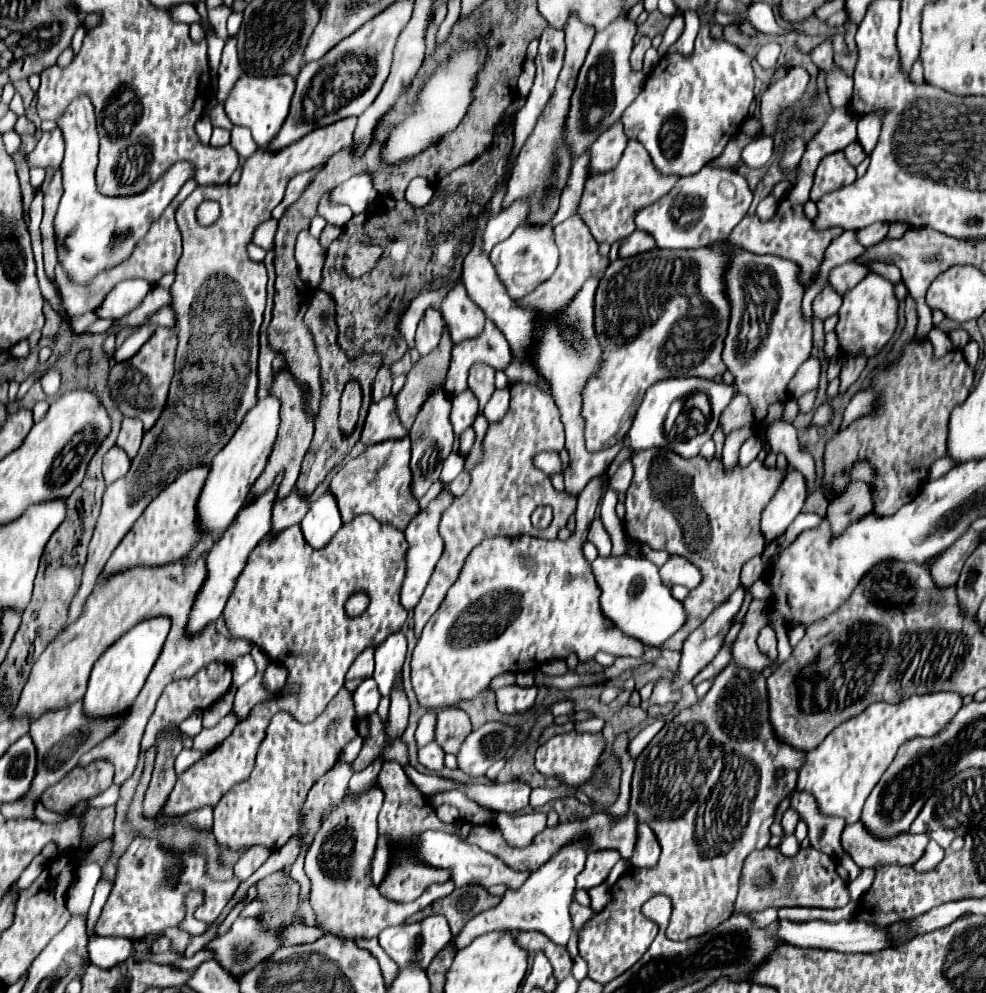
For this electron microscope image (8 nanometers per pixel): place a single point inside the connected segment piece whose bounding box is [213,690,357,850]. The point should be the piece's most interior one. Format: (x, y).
(264, 809)

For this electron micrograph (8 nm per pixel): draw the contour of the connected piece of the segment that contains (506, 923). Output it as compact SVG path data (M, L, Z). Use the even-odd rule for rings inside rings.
M581 840L581 842L573 842L573 844L565 846L547 864L543 864L537 872L533 872L521 888L507 890L507 894L503 896L503 900L497 906L471 918L465 924L465 928L455 936L455 940L453 940L455 950L465 948L467 944L473 942L473 938L493 932L493 930L541 932L555 944L565 946L569 942L569 936L573 930L571 916L569 916L569 904L571 904L573 892L575 892L575 878L583 870L585 858L587 858L587 842Z

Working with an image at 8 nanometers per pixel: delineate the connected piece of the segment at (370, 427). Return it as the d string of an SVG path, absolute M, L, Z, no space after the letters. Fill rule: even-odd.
M393 394L371 404L363 434L361 434L361 442L365 446L385 442L387 438L405 438L408 435L409 432L405 428L401 428L401 424L399 424Z

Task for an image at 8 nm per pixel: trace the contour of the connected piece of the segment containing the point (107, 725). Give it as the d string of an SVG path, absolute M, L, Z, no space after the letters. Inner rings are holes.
M77 700L77 702L73 702L61 710L49 710L43 716L39 716L37 720L33 720L29 734L37 746L37 756L39 756L37 774L33 778L31 790L21 800L17 800L13 804L3 804L1 814L5 818L21 818L21 816L33 818L33 806L35 806L35 800L39 800L41 792L45 788L57 784L65 774L69 774L77 766L77 758L81 758L81 754L89 752L93 746L103 742L107 738L107 734L117 730L123 718L125 716L117 716L117 718L109 718L109 720L89 718L83 712L83 700Z

